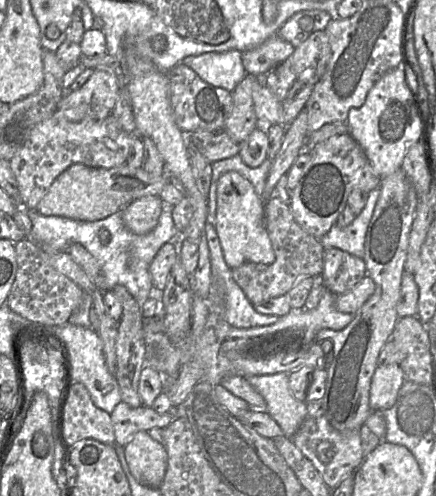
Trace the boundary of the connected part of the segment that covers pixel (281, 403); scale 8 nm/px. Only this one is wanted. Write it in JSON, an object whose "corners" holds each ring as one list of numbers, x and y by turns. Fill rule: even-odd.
{"corners":[[289,373,244,377,266,402,266,412,280,426,284,435,293,437,308,416,307,404,297,400,289,388]]}

